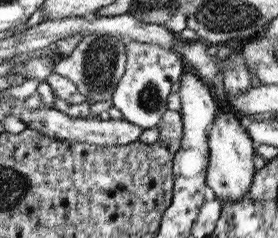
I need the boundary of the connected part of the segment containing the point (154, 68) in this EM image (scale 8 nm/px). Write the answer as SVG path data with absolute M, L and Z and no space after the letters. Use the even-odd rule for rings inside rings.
M127 40L126 70L115 86L112 104L121 111L123 120L143 129L156 127L167 110L167 97L173 91L171 87L180 80L185 69L182 57L169 47Z

